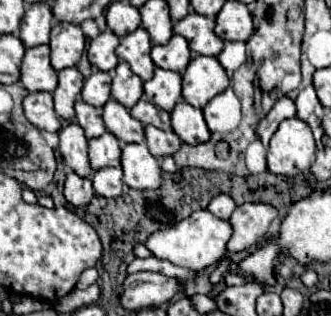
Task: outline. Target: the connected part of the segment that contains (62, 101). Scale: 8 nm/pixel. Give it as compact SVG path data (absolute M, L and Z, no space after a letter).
M65 68L59 72L59 86L53 92L53 100L55 100L55 112L59 118L63 120L71 120L75 118L75 98L79 96L83 88L83 76L77 68Z

